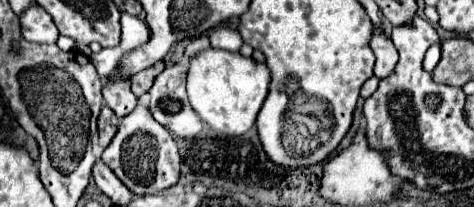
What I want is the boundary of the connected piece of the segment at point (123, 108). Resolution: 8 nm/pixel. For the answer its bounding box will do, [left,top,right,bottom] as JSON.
[103,81,137,117]

